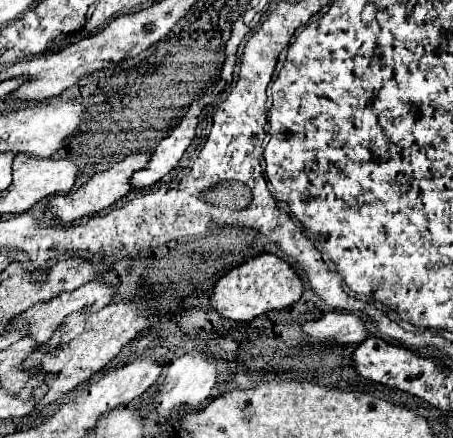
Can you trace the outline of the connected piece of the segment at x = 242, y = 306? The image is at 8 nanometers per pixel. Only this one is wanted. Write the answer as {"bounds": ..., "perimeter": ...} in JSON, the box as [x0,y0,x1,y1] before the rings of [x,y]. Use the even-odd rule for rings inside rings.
{"bounds":[211,252,303,320],"perimeter":[[[265,252],[233,270],[229,270],[215,286],[215,294],[211,298],[213,308],[225,318],[231,320],[253,320],[255,316],[269,310],[285,310],[295,304],[303,294],[303,282],[295,268],[291,268],[277,254]]]}

